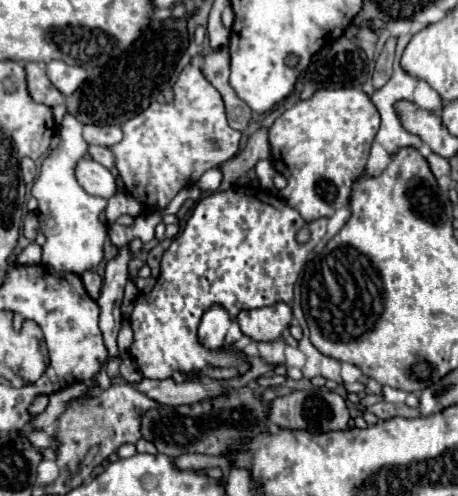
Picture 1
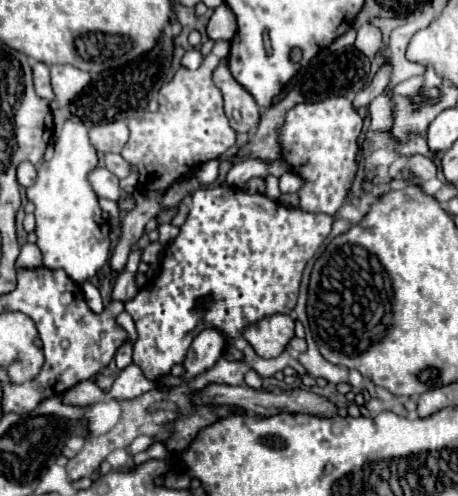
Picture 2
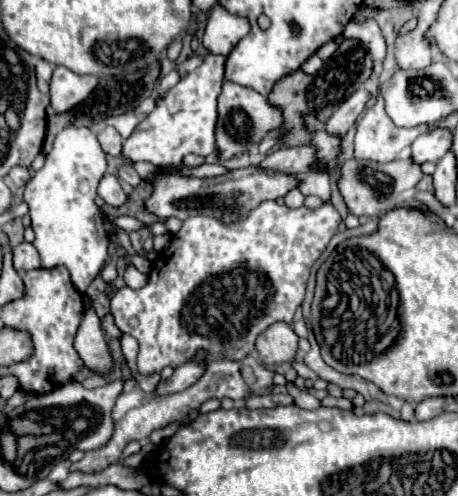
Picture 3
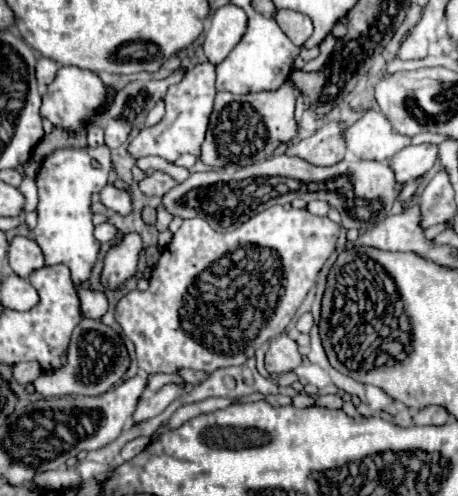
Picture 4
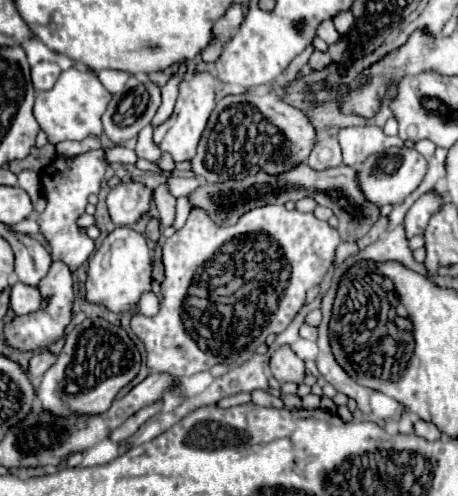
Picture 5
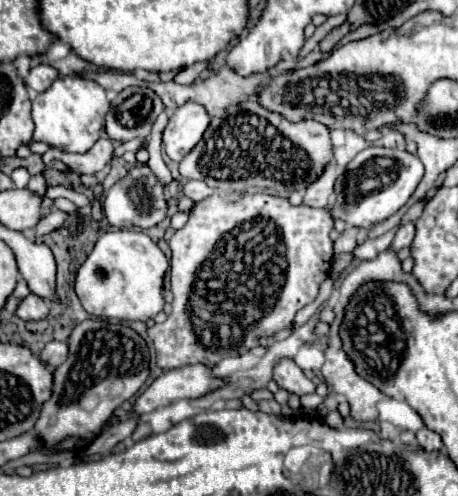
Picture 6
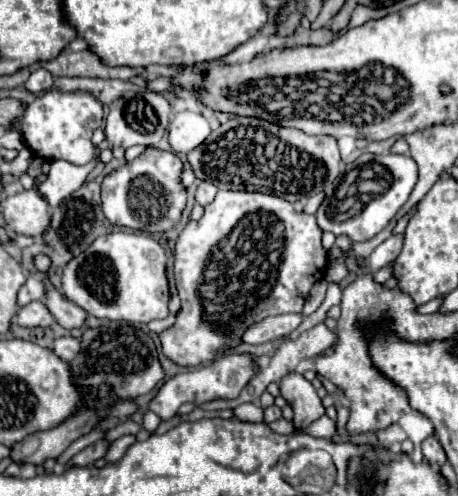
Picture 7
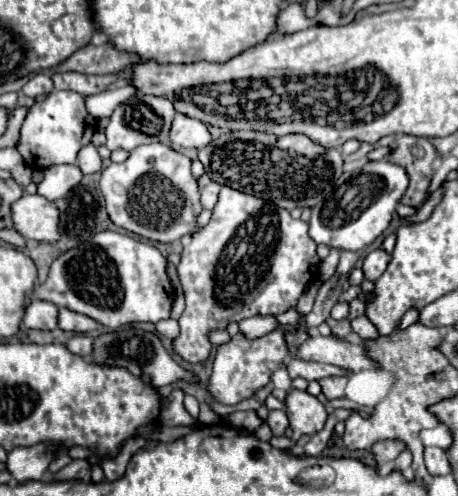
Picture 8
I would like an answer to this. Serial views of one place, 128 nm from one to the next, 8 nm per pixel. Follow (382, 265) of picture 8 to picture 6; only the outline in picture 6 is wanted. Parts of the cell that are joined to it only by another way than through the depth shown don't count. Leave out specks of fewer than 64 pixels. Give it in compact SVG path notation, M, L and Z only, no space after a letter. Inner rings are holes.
M414 224L400 226L398 232L396 232L396 236L394 236L394 240L392 240L392 244L390 244L390 250L392 250L392 252L398 252L398 250L410 246L412 238L414 238Z

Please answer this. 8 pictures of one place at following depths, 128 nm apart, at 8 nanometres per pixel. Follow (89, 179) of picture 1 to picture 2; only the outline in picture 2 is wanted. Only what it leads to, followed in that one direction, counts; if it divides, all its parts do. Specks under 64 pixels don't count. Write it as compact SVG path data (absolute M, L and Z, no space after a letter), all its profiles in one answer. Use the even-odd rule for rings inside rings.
M100 166L94 172L90 172L88 178L90 178L90 184L98 198L108 198L114 202L120 200L120 184L118 184L118 178L112 176L112 172L108 172L106 168Z

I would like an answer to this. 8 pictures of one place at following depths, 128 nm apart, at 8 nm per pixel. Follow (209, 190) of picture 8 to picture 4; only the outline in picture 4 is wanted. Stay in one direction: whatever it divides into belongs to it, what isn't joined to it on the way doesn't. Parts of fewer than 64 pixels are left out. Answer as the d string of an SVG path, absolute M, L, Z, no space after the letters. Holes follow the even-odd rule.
M154 172L152 176L148 176L140 182L140 190L144 194L148 194L150 198L160 198L160 196L164 196L164 192L170 192L172 188L176 188L176 184L178 182L172 180L172 176L164 174L164 172Z

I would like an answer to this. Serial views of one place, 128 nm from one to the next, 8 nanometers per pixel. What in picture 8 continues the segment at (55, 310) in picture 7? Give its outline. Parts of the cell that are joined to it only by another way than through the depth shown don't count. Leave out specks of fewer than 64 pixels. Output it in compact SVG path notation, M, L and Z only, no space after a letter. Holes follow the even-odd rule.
M60 308L60 312L58 312L58 326L62 330L68 330L68 332L90 332L98 324L96 324L96 320L84 316L84 314L72 312L68 308Z

